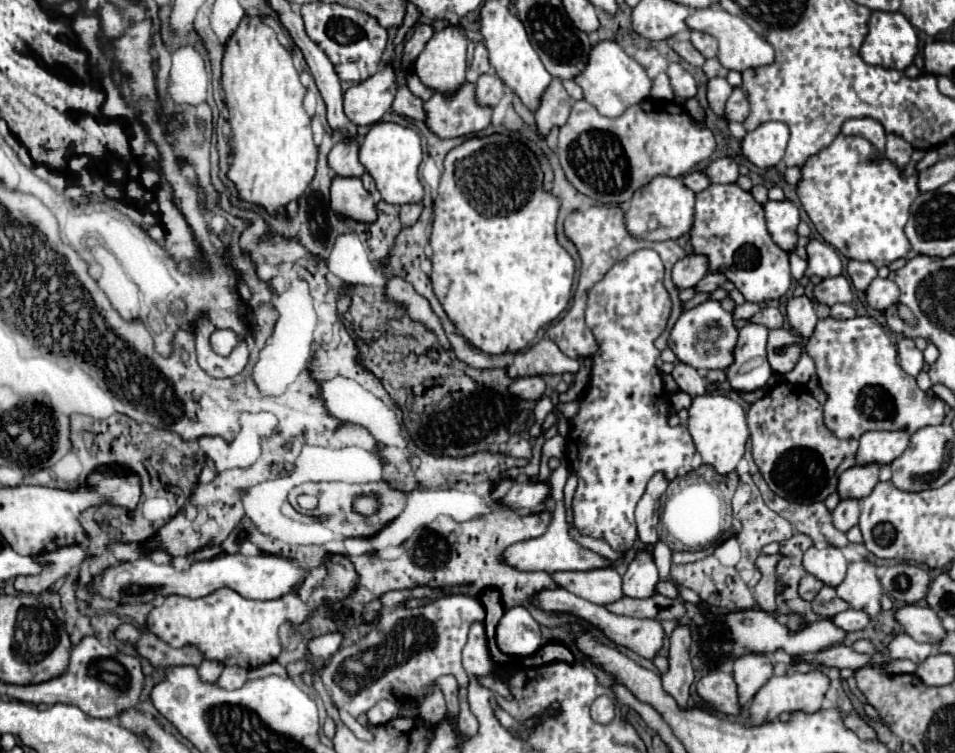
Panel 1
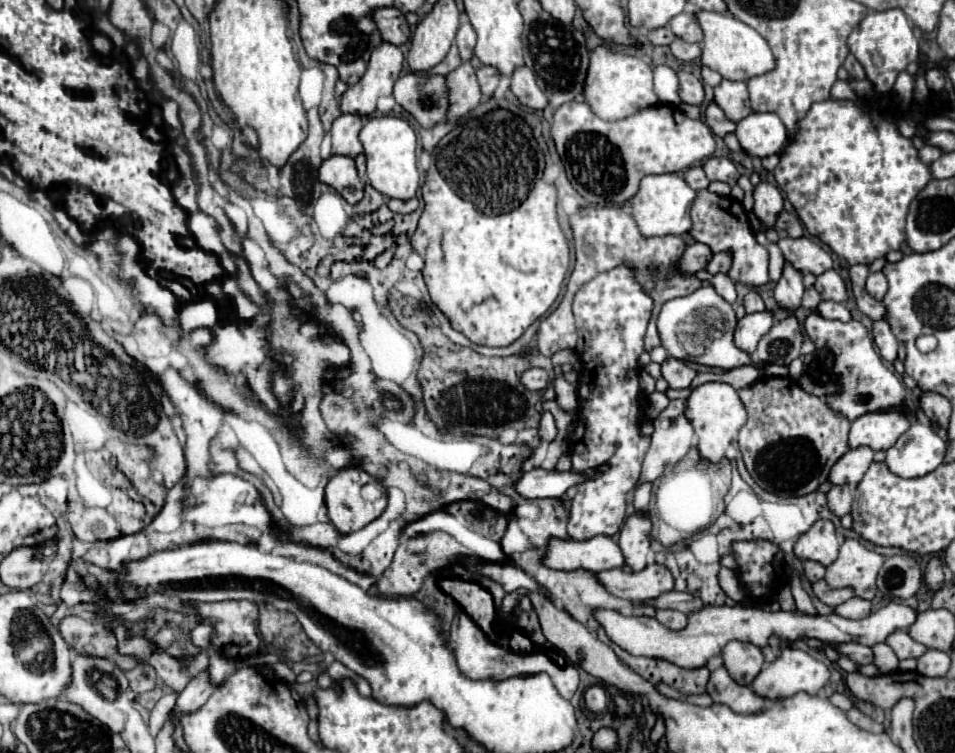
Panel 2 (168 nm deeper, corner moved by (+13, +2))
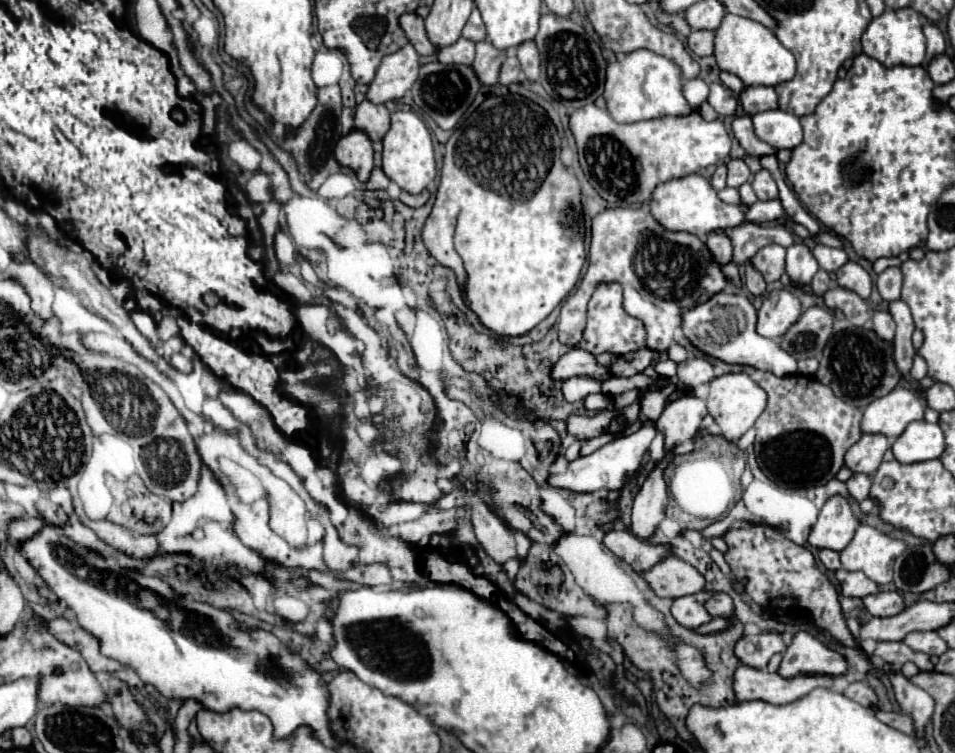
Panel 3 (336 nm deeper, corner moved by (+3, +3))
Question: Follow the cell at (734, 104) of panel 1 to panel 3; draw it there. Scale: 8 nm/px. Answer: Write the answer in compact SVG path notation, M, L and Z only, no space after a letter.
M749 86L745 92L739 94L741 106L747 114L757 114L765 110L777 110L777 92L771 86Z

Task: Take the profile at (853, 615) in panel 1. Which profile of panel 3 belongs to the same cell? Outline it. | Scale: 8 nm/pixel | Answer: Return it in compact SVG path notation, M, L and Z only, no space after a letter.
M899 592L869 594L867 598L863 598L863 604L871 616L881 616L881 618L889 618L905 610L905 604Z

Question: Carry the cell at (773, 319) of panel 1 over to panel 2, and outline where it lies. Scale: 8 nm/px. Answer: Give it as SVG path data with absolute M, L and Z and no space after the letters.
M751 291L747 297L745 297L745 311L747 313L761 313L763 309L765 309L765 305L763 305L763 299L759 297L759 293L757 291Z

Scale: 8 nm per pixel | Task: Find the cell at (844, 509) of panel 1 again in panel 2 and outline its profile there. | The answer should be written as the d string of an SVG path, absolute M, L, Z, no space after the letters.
M833 485L831 491L827 493L829 499L829 511L833 511L833 515L843 517L851 511L851 489L847 485Z

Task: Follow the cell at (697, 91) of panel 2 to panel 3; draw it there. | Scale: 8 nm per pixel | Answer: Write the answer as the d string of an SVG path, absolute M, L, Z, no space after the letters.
M709 84L711 86L711 94L709 94L709 104L721 114L721 116L735 116L737 108L739 108L739 100L737 96L727 90L723 84Z

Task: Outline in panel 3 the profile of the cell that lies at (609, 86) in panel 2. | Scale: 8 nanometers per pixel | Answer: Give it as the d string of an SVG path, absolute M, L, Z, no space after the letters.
M635 50L609 64L605 92L607 110L617 122L641 122L663 116L687 116L693 112L683 96L683 74L675 62L651 50Z

